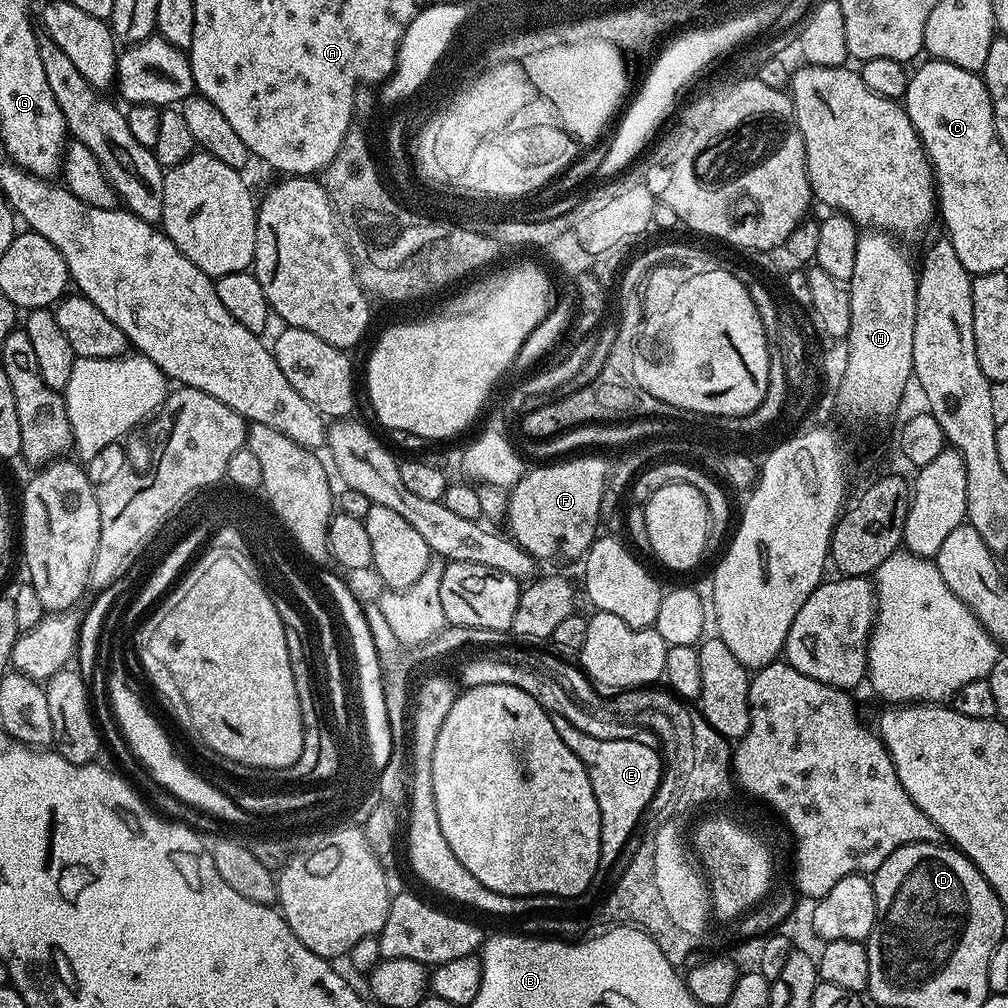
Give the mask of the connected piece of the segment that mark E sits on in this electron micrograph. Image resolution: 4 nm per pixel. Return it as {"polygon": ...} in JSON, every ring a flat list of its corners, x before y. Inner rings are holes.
{"polygon":[[552,716,552,721,554,730,558,730,558,738,574,750,588,771,600,815,600,872,606,874,615,866,616,859,625,855,624,847,632,831,639,826,644,811,656,800,656,791,662,781,661,753,642,742,630,742,626,738,590,738,590,734,582,734,578,726,566,722,561,716]]}

